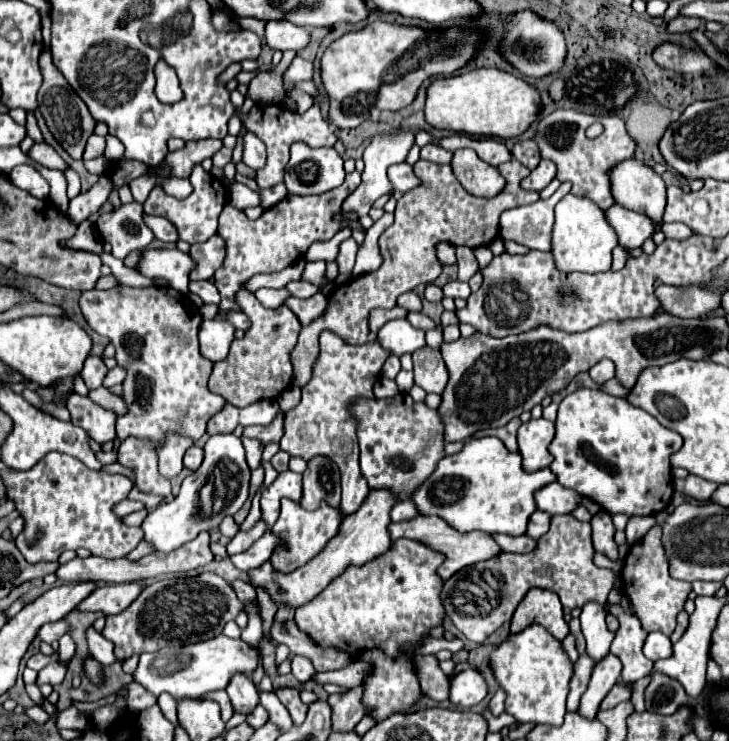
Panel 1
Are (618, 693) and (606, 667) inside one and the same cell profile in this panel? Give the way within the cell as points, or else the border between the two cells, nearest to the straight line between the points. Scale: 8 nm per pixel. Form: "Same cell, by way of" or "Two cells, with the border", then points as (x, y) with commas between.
Two cells, with the border (599, 710), (602, 701), (610, 692), (610, 689), (612, 689), (612, 687), (614, 687), (614, 685), (620, 681)

